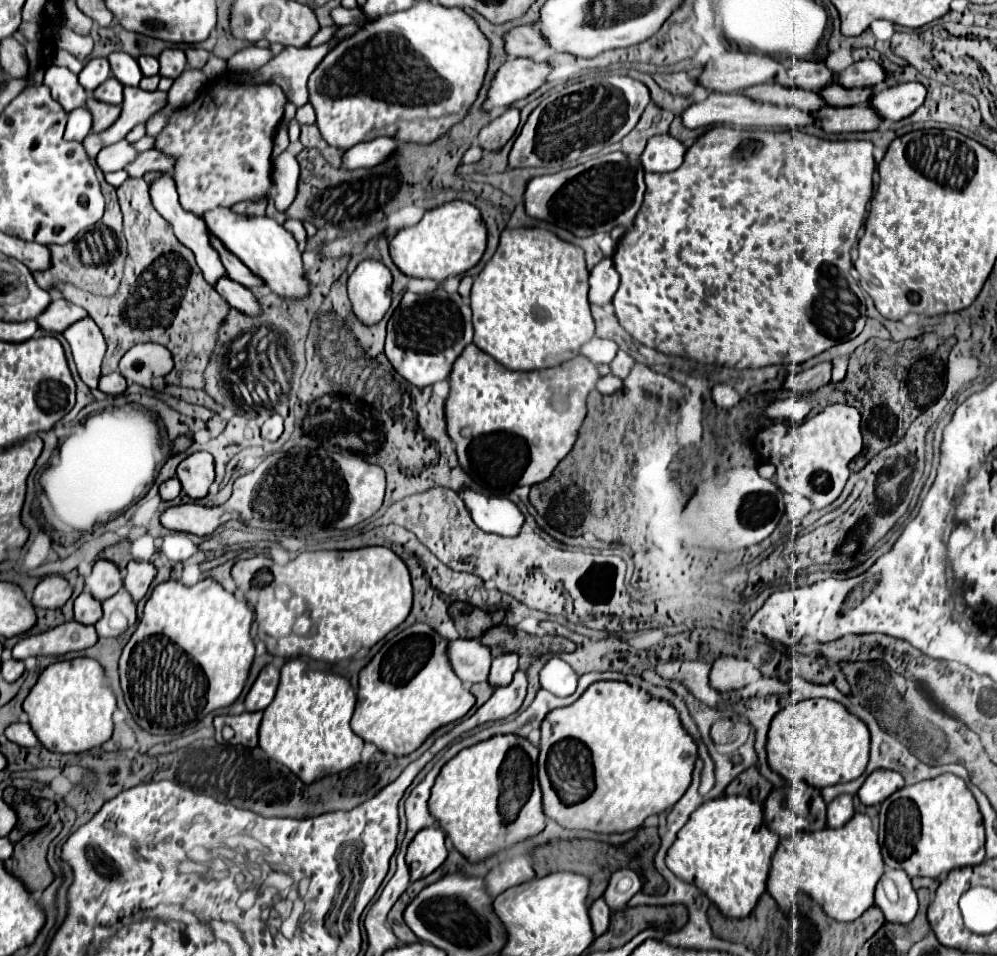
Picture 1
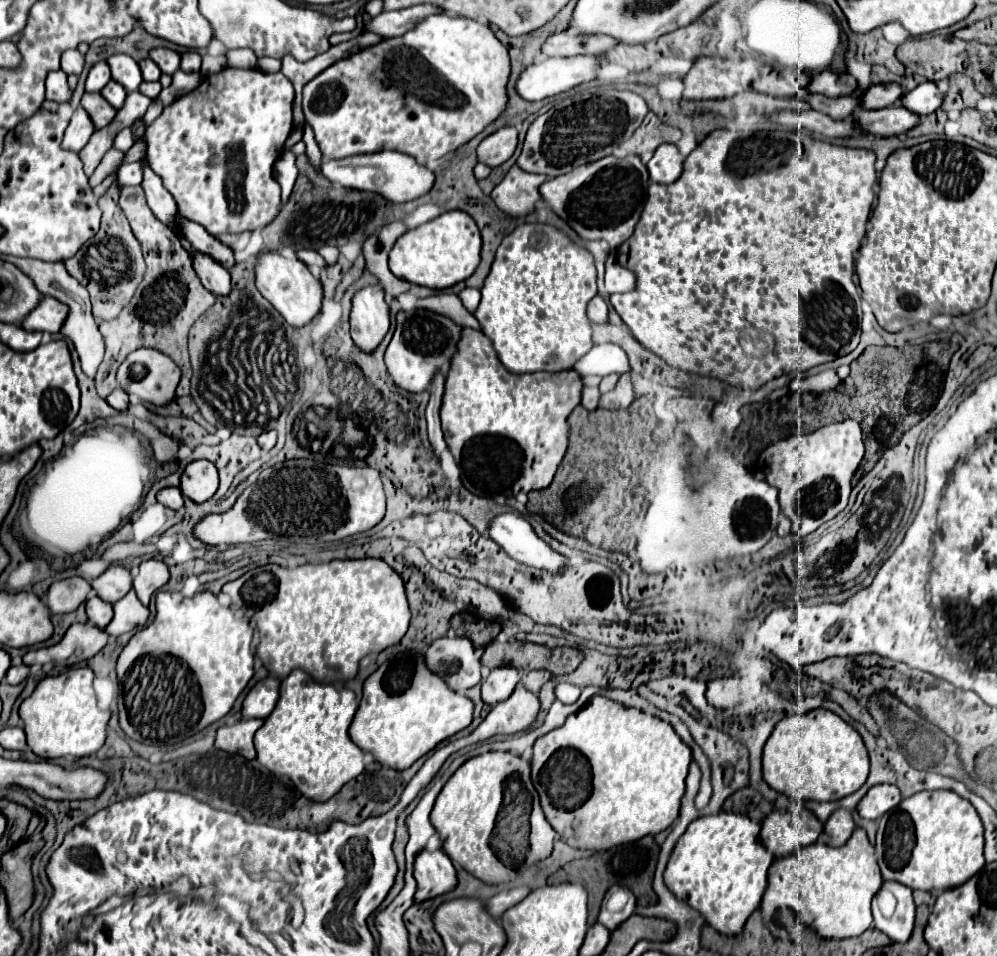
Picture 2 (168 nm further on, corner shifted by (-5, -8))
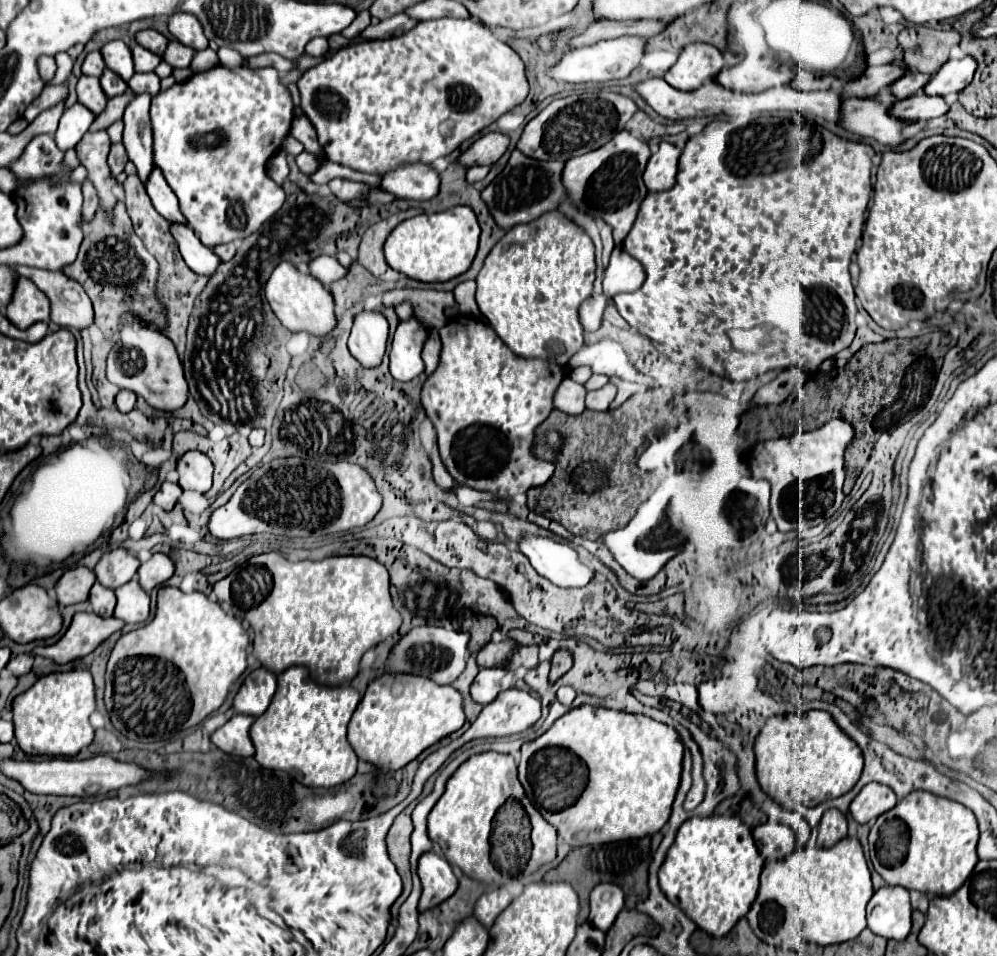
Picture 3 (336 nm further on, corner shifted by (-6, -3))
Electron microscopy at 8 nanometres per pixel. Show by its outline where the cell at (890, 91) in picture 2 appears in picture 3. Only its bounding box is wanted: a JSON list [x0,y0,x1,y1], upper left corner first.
[891,71,931,99]

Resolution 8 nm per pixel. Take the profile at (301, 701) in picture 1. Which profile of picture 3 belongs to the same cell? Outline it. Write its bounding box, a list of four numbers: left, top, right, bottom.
[251,667,361,787]

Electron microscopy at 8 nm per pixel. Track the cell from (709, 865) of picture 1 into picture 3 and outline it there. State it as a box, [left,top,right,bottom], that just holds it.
[659,817,765,937]

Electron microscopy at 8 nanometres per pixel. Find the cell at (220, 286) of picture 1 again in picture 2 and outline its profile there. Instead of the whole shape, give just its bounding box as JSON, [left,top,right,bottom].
[194,254,232,296]

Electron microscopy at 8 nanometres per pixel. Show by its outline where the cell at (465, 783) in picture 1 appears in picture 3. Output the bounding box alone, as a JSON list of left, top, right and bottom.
[429,753,525,885]

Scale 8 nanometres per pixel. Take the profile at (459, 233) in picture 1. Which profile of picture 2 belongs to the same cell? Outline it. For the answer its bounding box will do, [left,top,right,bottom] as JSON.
[390,210,482,290]

